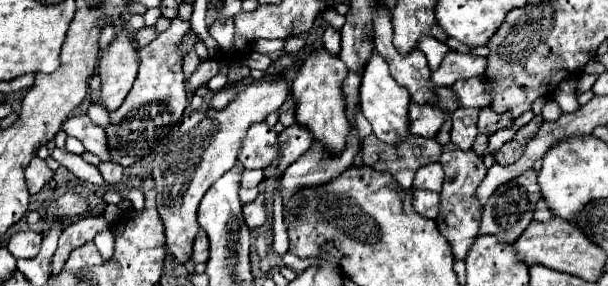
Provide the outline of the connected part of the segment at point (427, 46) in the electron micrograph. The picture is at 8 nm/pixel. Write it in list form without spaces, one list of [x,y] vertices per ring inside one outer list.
[[[428,35],[428,37],[420,37],[418,49],[426,55],[428,65],[430,65],[432,71],[436,71],[438,65],[442,63],[442,57],[444,57],[446,53],[450,53],[450,47],[448,47],[448,45],[440,43],[438,39],[434,39],[434,37],[430,37],[430,35]]]

